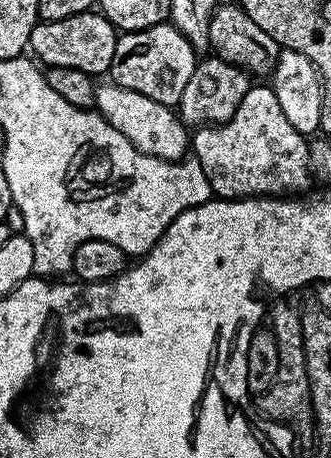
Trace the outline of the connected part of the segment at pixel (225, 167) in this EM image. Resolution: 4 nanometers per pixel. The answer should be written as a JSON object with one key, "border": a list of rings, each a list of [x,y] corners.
{"border":[[[250,86],[247,97],[239,101],[235,117],[226,123],[202,125],[192,132],[191,151],[199,161],[203,173],[207,173],[210,192],[219,199],[251,199],[254,197],[297,197],[308,192],[311,170],[309,168],[309,144],[306,136],[300,135],[287,121],[279,97],[275,97],[272,86]]]}

